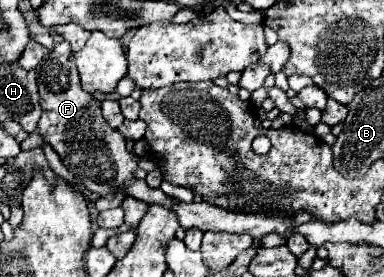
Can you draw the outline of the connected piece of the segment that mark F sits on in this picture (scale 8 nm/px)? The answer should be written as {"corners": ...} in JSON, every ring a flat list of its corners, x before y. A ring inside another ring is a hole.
{"corners":[[60,42,36,68,42,108,38,132,58,152,64,166,86,190,106,196,116,192,120,184,134,180,132,172,136,170,136,156,126,150,124,136,110,128,102,118,100,102,82,90,76,64,70,64,70,56,70,44]]}

